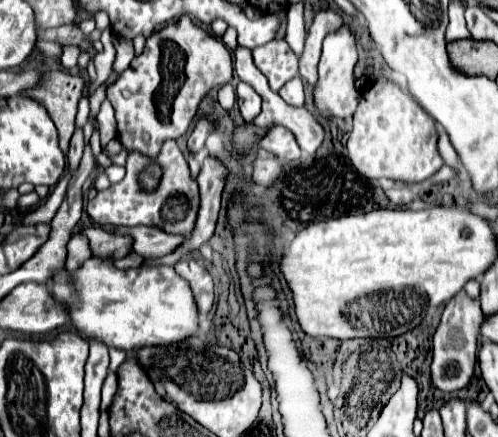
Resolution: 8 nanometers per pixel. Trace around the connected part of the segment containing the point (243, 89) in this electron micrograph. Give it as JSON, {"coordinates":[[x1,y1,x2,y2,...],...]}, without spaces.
{"coordinates":[[238,83,236,85,236,101,240,107,240,113,244,117,244,121,252,121,258,113,260,113,260,95,246,83]]}

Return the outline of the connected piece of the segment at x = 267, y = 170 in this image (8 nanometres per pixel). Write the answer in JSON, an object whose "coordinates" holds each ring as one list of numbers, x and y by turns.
{"coordinates":[[258,157,254,161,254,169,252,169,252,179,258,183,258,185,272,185,276,181,276,177,280,175,280,169,282,165,278,163,276,157]]}

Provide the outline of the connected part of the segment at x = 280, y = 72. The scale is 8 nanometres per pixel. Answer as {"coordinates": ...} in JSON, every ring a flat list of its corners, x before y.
{"coordinates":[[270,41,264,47,256,47,252,57,274,91,298,75,298,57,286,41]]}

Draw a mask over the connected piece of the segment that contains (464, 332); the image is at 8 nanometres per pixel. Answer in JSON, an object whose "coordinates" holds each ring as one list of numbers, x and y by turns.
{"coordinates":[[464,291,456,297,452,297,442,313,442,321,434,333,434,357,432,357,432,385,442,393,456,393,464,387,468,387,470,379,474,377,476,369,476,357,478,357,478,337,482,327,482,311,480,301,470,299,464,295]]}

